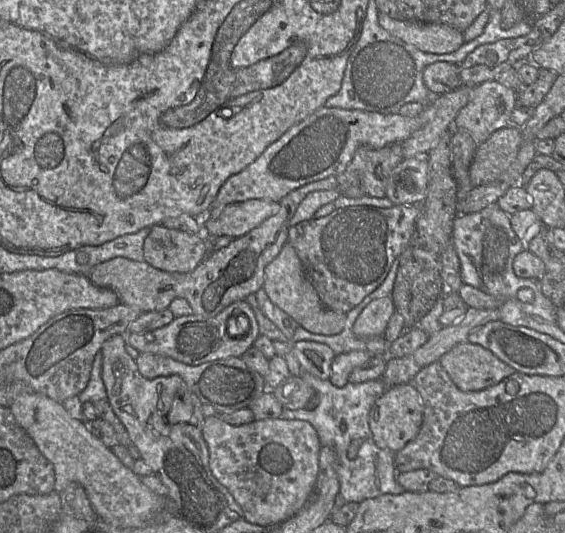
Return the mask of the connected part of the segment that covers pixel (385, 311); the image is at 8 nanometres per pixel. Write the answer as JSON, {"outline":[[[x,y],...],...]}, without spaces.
{"outline":[[[390,296],[373,300],[357,318],[354,333],[359,337],[383,336],[394,311]]]}

